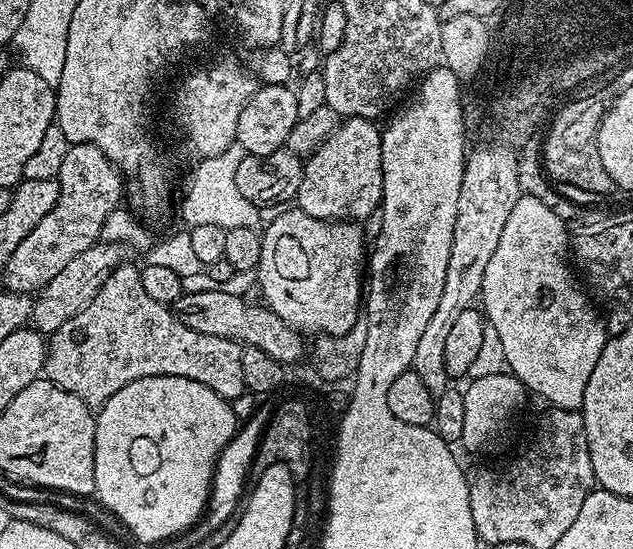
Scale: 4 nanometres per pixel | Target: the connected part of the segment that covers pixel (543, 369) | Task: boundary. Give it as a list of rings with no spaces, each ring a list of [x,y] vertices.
[[[520,195],[513,207],[513,211],[509,211],[509,220],[506,221],[504,229],[501,230],[501,240],[497,242],[497,251],[493,251],[493,255],[485,267],[481,309],[485,314],[487,324],[492,325],[499,338],[501,338],[501,344],[505,347],[505,359],[507,360],[507,368],[510,374],[523,384],[524,390],[531,392],[532,389],[537,396],[544,397],[548,401],[546,403],[548,406],[557,409],[578,410],[583,403],[585,387],[589,384],[589,375],[593,375],[593,367],[597,367],[597,359],[601,359],[601,351],[608,343],[609,334],[598,308],[593,304],[592,298],[581,288],[573,269],[573,274],[571,274],[570,268],[572,269],[569,264],[569,234],[565,222],[546,206],[541,199]]]

